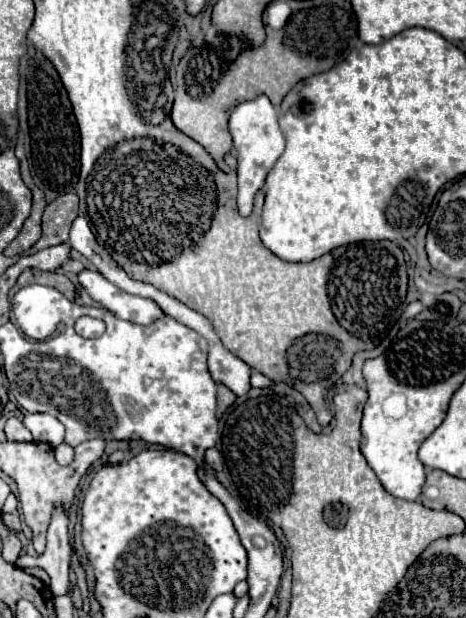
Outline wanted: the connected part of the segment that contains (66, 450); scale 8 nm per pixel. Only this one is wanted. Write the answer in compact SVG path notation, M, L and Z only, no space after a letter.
M59 444L55 448L55 458L59 464L69 464L73 460L73 448L69 444Z

